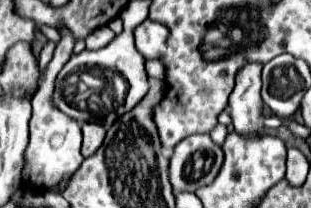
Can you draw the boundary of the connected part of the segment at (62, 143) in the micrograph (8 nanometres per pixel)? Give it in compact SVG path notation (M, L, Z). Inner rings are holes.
M64 26L58 28L62 40L58 42L54 50L54 58L49 62L44 73L44 80L32 98L32 122L30 122L30 142L24 152L24 168L22 168L22 186L30 190L50 190L56 188L58 182L66 176L72 174L80 168L82 164L82 154L80 154L80 144L82 144L82 134L80 134L80 124L66 114L60 114L56 106L50 102L52 94L52 82L56 74L62 70L64 62L72 56L72 46L74 46L74 34L66 30Z

